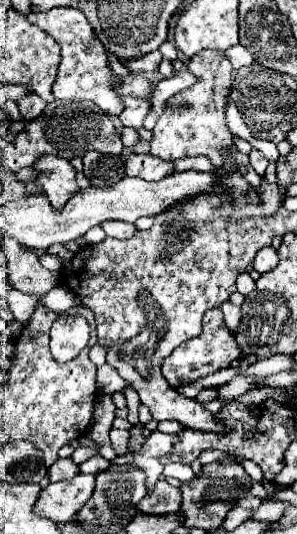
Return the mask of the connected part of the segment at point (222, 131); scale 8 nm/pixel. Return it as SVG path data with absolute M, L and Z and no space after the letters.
M206 50L200 52L198 56L192 56L186 68L198 78L198 82L166 100L164 114L160 116L158 124L152 130L150 154L164 160L176 160L176 156L206 156L212 160L216 168L214 176L218 184L226 188L228 200L232 194L232 202L238 208L248 204L258 204L260 198L258 192L254 192L254 188L236 170L236 162L234 162L236 138L226 124L226 106L232 92L232 80L234 80L234 68L228 56L218 50Z

